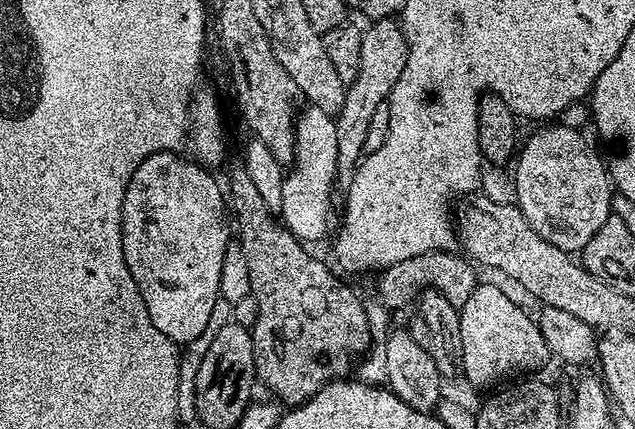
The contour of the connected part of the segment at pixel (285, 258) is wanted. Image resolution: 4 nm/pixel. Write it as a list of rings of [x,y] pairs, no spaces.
[[[239,171],[240,174],[236,174],[229,180],[228,186],[226,182],[226,202],[230,207],[230,218],[234,223],[234,238],[240,241],[240,254],[244,257],[244,270],[248,273],[248,286],[252,289],[252,294],[256,297],[256,323],[251,323],[250,329],[252,331],[252,343],[254,344],[254,364],[256,365],[256,377],[257,383],[262,387],[266,386],[271,392],[271,397],[276,399],[281,407],[291,408],[294,406],[301,406],[304,403],[308,403],[313,398],[313,394],[306,394],[302,396],[300,400],[292,396],[288,396],[290,392],[290,378],[322,378],[325,383],[329,383],[333,380],[339,379],[348,370],[348,361],[351,360],[355,354],[360,354],[368,346],[368,341],[371,340],[372,334],[368,331],[368,314],[364,311],[364,306],[360,303],[360,298],[351,290],[348,286],[343,286],[318,259],[312,254],[307,254],[305,247],[302,245],[299,238],[295,238],[292,233],[285,230],[283,225],[278,221],[277,215],[266,204],[266,200],[262,200],[262,192],[258,192],[258,188],[254,188],[254,180],[250,180],[250,176],[247,171]]]

